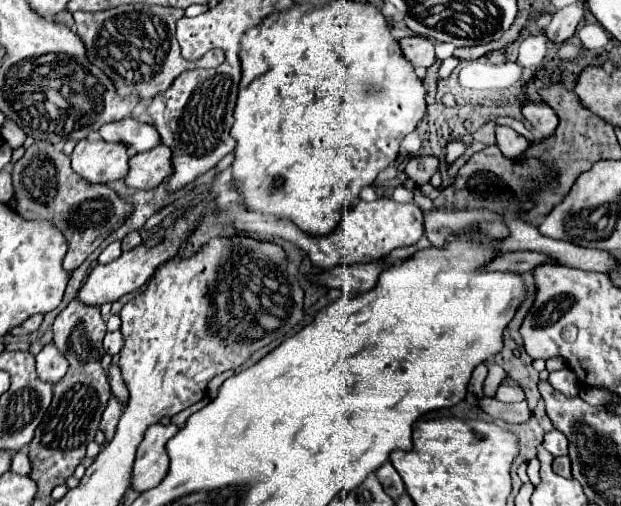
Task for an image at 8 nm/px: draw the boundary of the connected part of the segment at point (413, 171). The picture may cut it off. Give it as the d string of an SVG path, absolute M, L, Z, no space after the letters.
M417 156L417 158L411 158L409 164L405 166L405 174L407 174L407 178L413 180L417 186L429 182L429 176L433 176L433 172L437 170L437 160L433 162L433 164L435 164L433 168L431 168L431 166L421 166L421 164L429 164L429 160L423 158L423 156Z

